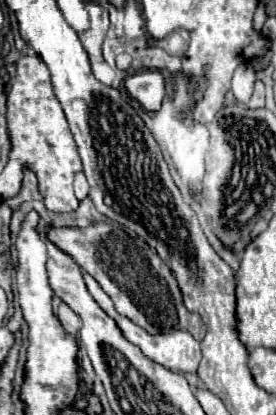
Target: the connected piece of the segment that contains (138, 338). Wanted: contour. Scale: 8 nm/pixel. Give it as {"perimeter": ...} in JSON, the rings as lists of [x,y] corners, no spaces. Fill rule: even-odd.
{"perimeter":[[[82,272],[82,276],[84,276],[84,282],[86,282],[86,286],[88,286],[88,292],[90,292],[92,298],[98,302],[98,306],[100,306],[100,308],[102,308],[102,310],[104,310],[104,312],[118,324],[122,336],[124,336],[128,342],[136,344],[136,346],[144,352],[146,358],[150,358],[150,360],[162,364],[164,368],[168,368],[168,370],[172,370],[172,372],[196,372],[202,354],[200,343],[192,338],[190,332],[186,332],[186,330],[174,330],[174,332],[170,332],[170,334],[154,334],[154,336],[148,334],[144,328],[140,328],[138,324],[134,324],[134,322],[128,320],[126,316],[120,316],[120,314],[114,310],[114,304],[112,304],[112,300],[108,298],[108,294],[100,288],[100,284],[98,284],[90,274]]]}

